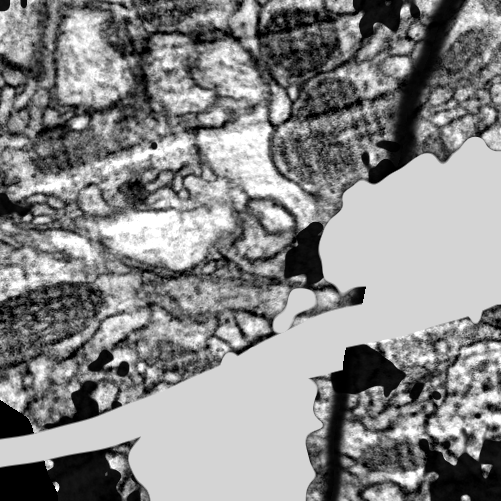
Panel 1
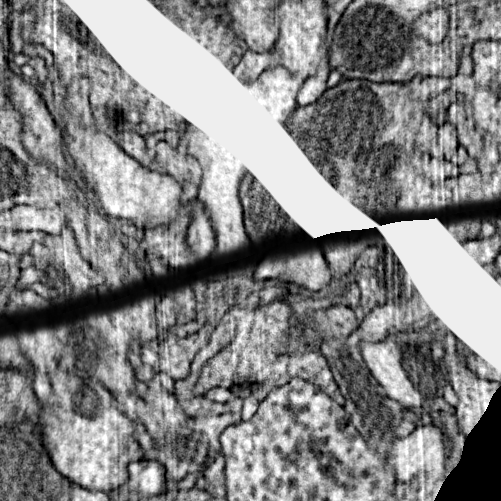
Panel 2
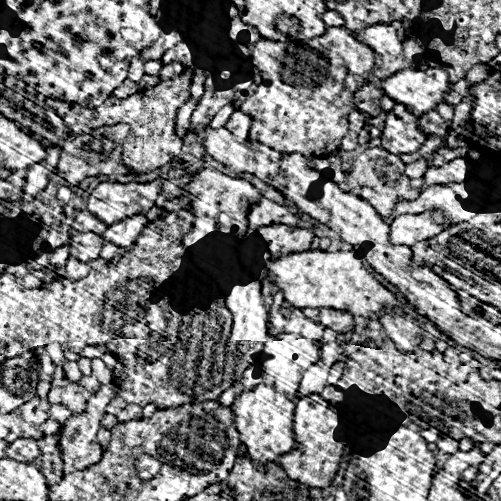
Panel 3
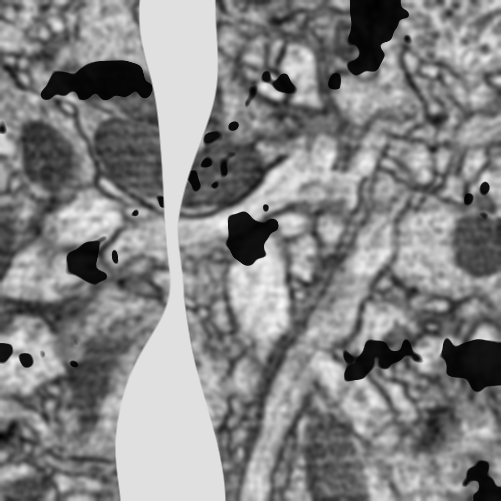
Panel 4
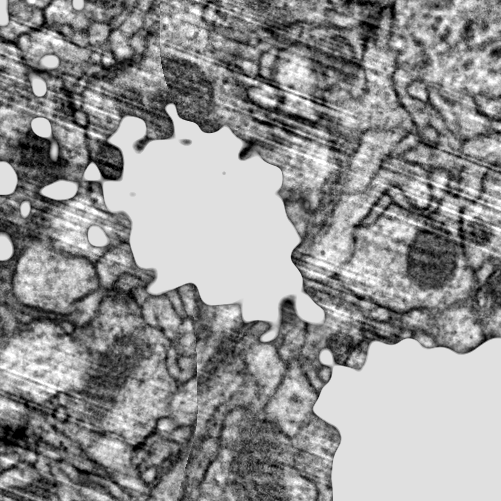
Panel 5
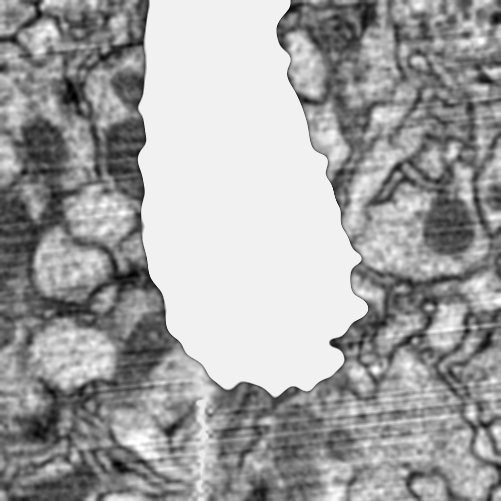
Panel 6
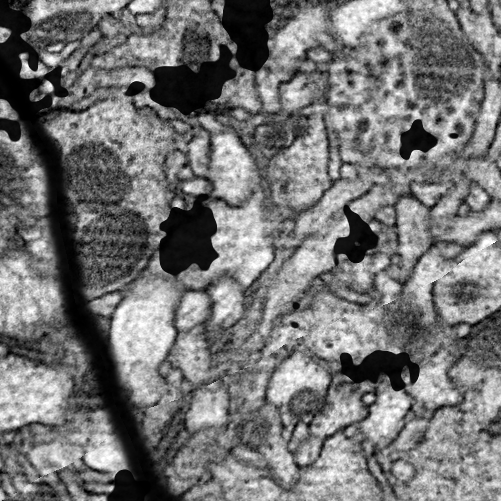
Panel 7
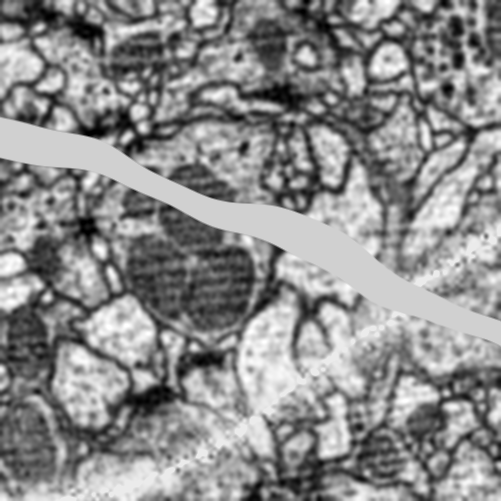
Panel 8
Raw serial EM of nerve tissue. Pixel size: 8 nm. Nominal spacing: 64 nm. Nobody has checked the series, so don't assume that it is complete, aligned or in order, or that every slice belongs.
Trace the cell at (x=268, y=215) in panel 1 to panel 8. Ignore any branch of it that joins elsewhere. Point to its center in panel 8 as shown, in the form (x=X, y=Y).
(x=312, y=350)

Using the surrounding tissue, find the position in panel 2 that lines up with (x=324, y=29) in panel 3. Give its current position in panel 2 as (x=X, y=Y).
(x=58, y=384)

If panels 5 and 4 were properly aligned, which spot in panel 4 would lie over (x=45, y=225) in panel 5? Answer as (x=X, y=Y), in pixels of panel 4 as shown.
(x=51, y=217)

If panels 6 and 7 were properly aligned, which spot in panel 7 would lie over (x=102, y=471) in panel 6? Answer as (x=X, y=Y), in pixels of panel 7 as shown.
(x=66, y=493)

